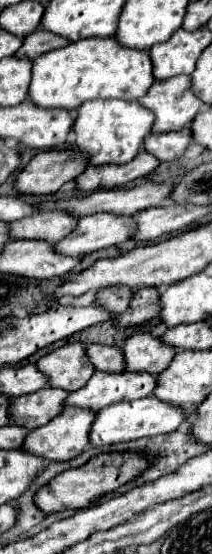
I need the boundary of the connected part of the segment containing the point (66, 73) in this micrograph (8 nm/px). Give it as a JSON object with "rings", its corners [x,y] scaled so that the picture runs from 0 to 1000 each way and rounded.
{"rings":[[[382,70],[297,88],[203,96],[156,110],[127,182],[193,197],[344,200],[420,179],[646,182],[722,150],[693,92],[599,92],[542,70]]]}

